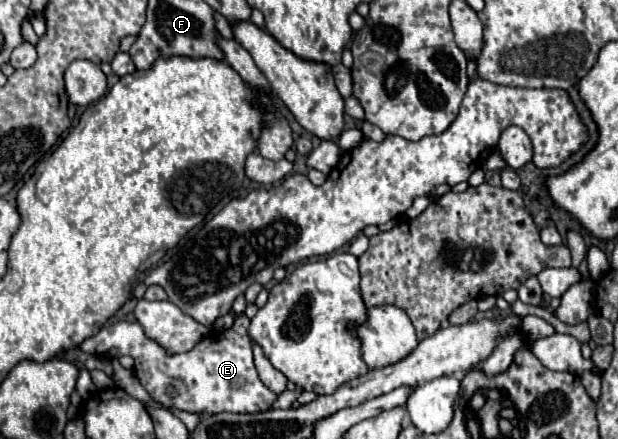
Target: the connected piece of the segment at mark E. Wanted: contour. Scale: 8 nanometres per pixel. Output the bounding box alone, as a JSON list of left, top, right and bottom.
[80,314,276,416]

